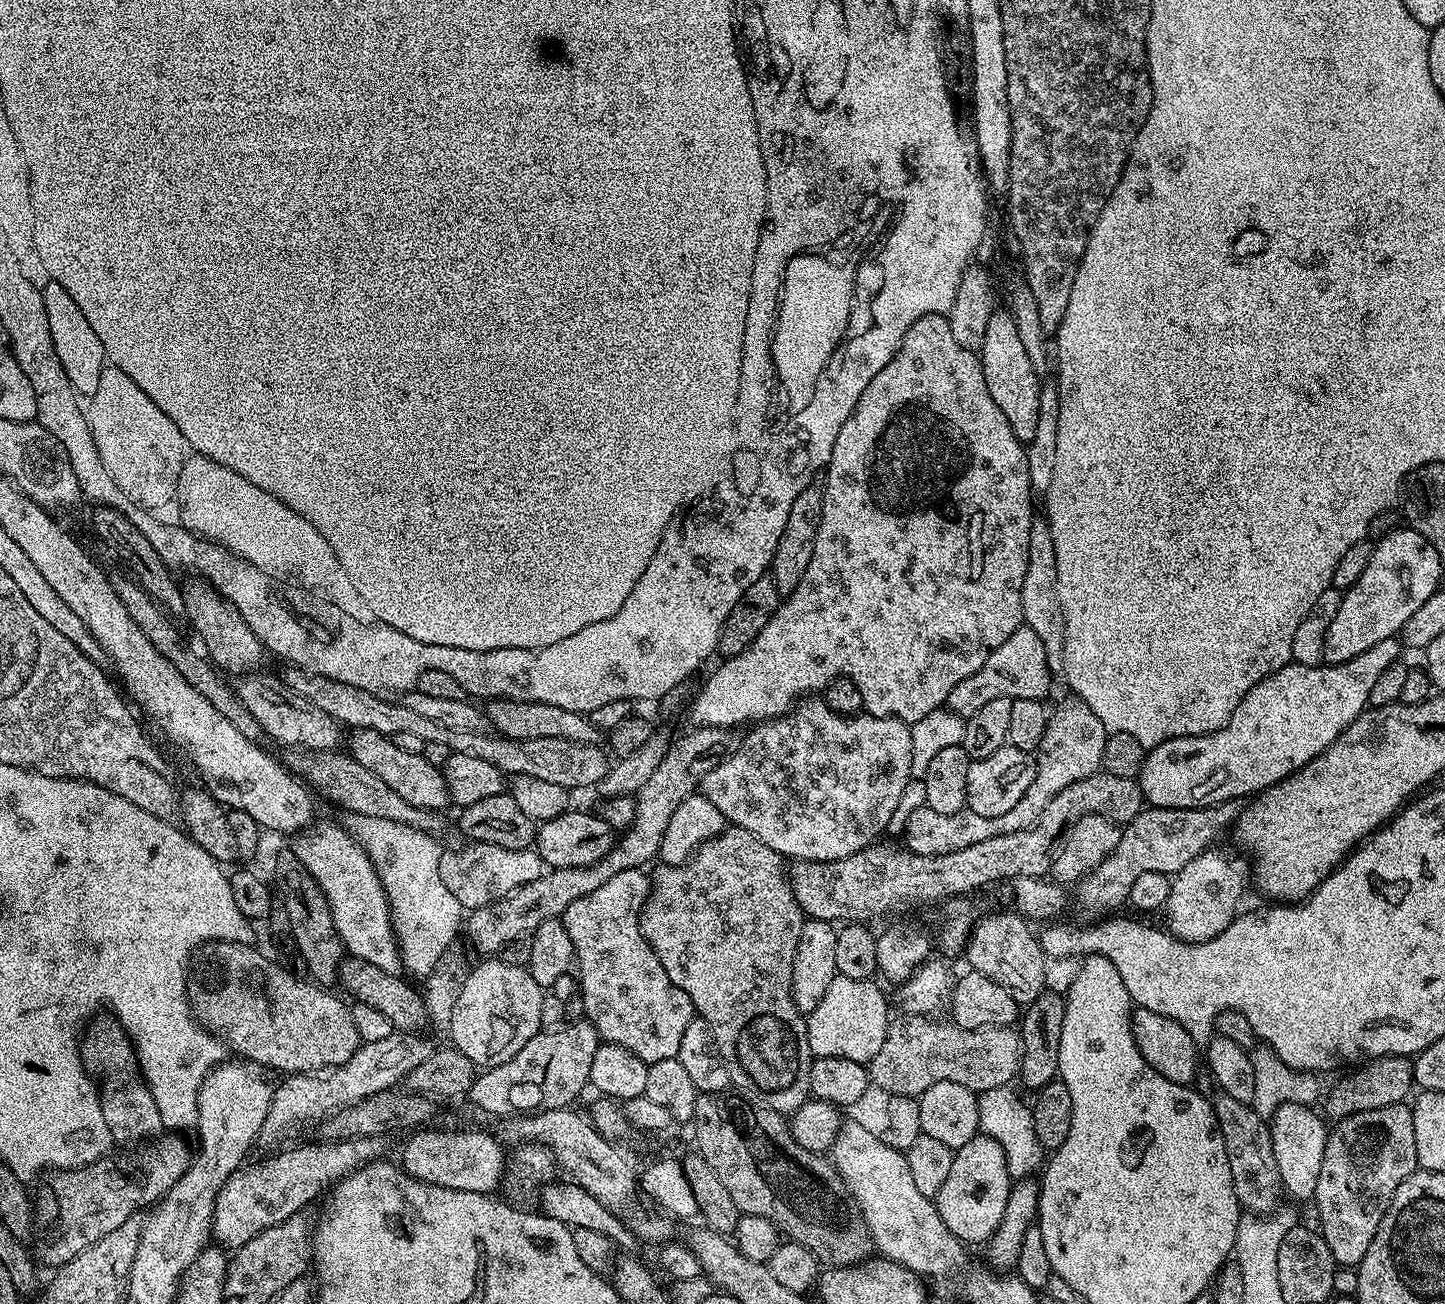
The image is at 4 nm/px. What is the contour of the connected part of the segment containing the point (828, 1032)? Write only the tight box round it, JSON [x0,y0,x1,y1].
[807,976,890,1065]

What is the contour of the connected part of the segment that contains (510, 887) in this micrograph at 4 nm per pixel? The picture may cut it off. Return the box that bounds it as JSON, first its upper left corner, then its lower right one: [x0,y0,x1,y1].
[440,842,546,910]

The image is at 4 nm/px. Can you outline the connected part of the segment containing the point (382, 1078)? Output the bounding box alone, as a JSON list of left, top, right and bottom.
[258,1032,432,1146]

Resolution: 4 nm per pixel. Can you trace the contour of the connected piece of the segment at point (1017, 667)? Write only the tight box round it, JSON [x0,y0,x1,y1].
[946,626,1050,718]

